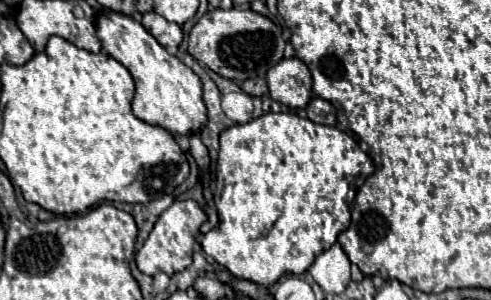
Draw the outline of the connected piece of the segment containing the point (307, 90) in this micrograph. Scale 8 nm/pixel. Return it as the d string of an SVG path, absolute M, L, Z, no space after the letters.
M282 58L266 74L269 96L290 108L304 108L312 100L312 74L300 58Z

